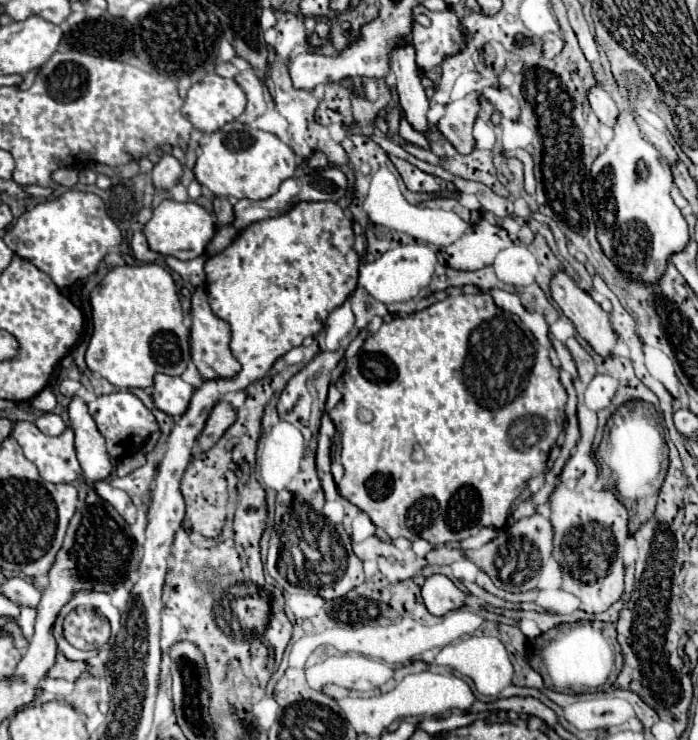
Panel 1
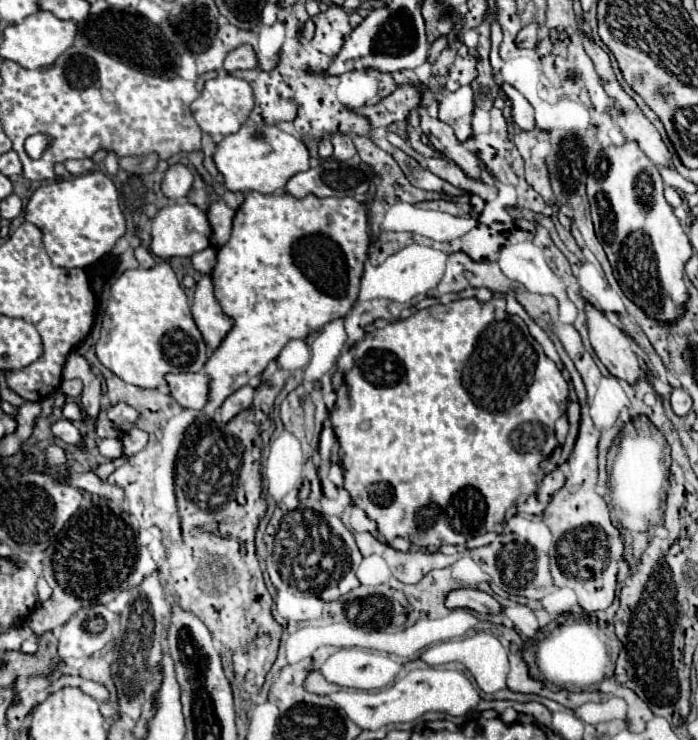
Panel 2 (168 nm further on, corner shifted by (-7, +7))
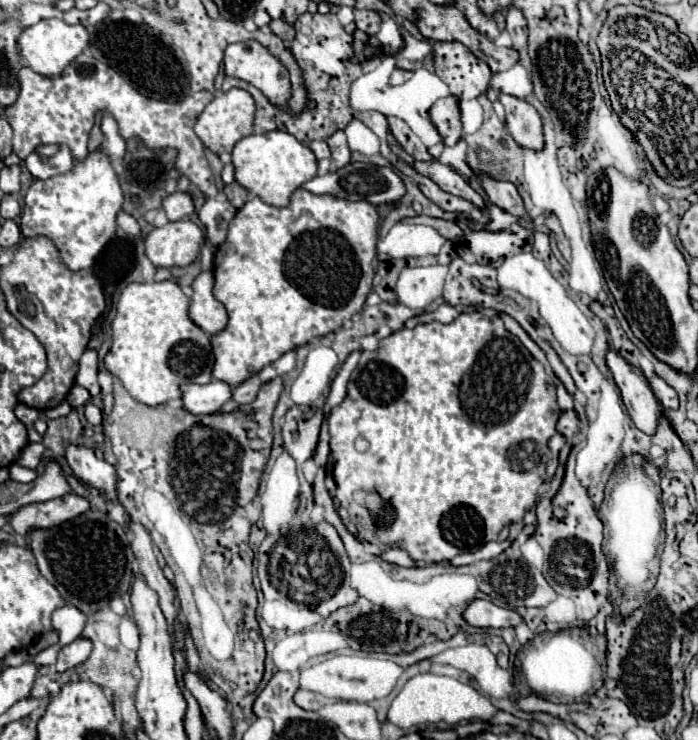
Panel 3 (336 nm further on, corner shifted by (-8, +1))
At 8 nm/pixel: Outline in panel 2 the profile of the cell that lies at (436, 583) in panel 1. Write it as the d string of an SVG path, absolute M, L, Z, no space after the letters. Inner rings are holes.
M461 588L461 590L453 590L447 600L445 600L447 608L465 608L465 610L473 610L479 614L499 614L503 610L503 606L489 596L487 592L481 590L473 590L473 588Z

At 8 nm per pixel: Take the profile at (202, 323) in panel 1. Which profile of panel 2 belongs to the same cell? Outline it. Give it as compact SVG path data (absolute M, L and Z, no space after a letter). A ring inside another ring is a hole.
M203 274L195 286L191 314L211 350L215 350L221 344L221 340L233 326L233 320L221 310L217 298L213 294L211 276L207 276L207 274Z

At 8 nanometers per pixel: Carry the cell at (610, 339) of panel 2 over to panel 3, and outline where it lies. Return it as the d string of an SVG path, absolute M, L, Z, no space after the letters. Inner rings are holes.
M608 348L608 352L606 352L606 366L610 368L614 382L618 384L618 388L622 392L624 406L626 406L630 418L634 420L634 424L642 432L654 434L660 406L658 406L658 400L656 400L654 392L650 390L646 378L638 376L634 372L632 364L628 360L624 360L612 348Z

